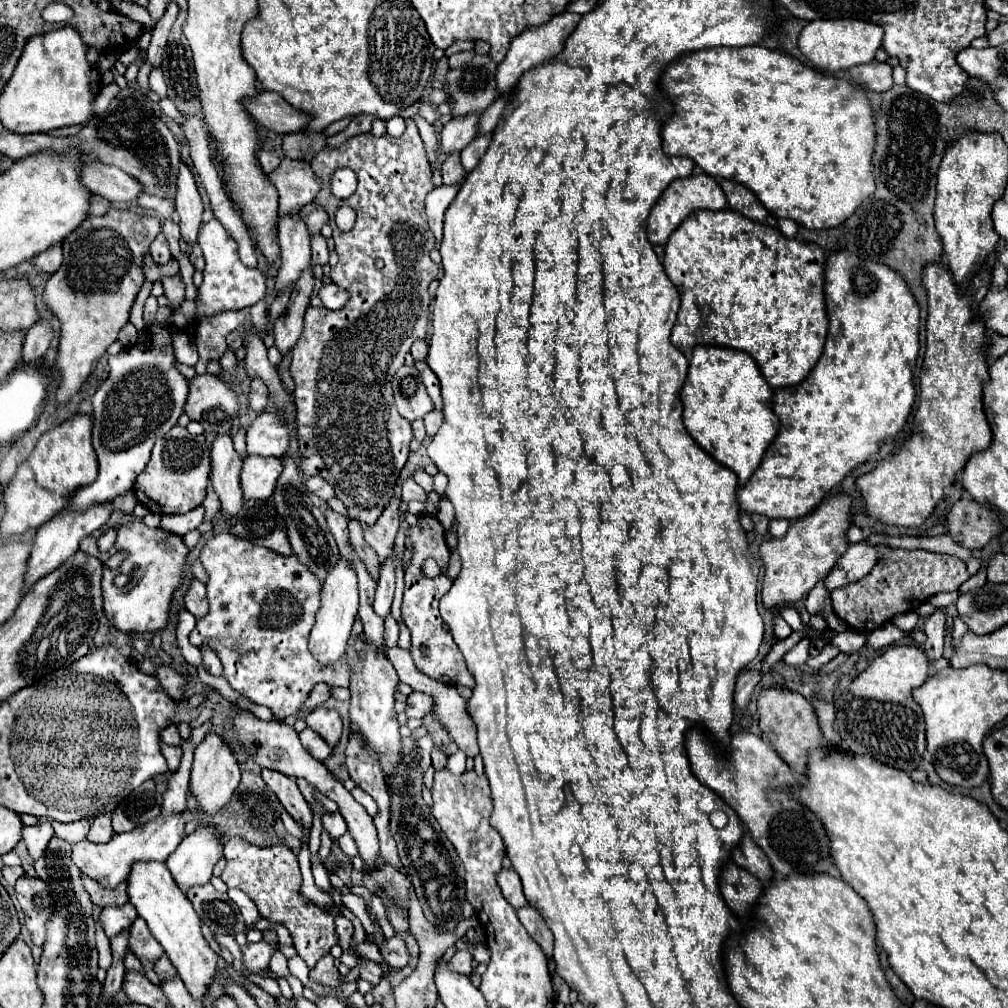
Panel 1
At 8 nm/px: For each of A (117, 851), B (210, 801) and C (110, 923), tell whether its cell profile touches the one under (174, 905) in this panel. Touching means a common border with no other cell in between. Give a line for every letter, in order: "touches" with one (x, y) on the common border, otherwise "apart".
A: touches (139, 861)
B: apart
C: touches (134, 908)

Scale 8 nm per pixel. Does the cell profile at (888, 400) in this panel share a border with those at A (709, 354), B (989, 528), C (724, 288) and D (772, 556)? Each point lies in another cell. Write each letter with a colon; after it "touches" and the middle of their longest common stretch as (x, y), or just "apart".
A: touches (771, 441)
B: apart
C: touches (813, 365)
D: touches (813, 509)

